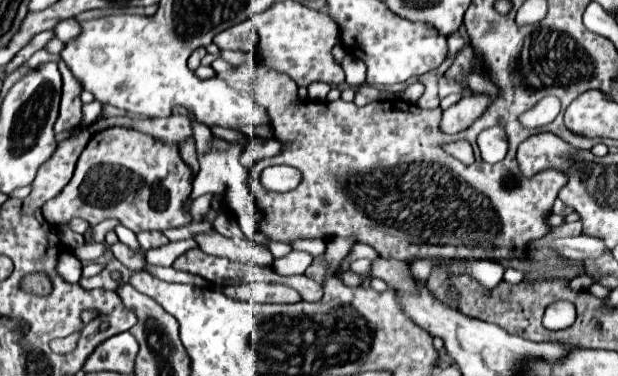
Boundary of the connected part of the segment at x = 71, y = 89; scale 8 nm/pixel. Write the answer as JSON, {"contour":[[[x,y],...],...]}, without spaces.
{"contour":[[[58,61],[58,67],[60,67],[60,73],[62,73],[62,79],[64,79],[64,85],[62,85],[62,103],[60,103],[60,117],[54,125],[54,131],[56,133],[62,133],[66,129],[72,129],[80,123],[80,117],[82,117],[82,101],[80,101],[80,83],[70,75],[70,69]]]}

